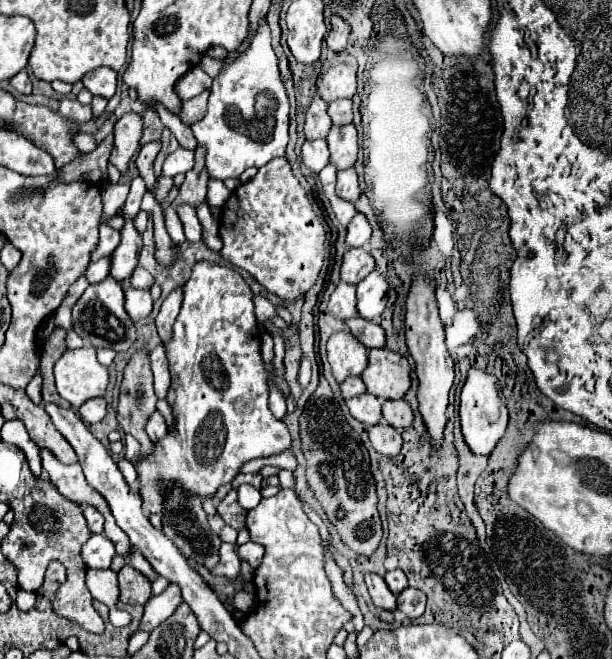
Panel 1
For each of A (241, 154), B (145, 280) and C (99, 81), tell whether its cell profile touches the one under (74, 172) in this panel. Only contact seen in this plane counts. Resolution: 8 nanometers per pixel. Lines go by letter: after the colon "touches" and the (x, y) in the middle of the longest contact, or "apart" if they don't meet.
A: apart
B: apart
C: apart

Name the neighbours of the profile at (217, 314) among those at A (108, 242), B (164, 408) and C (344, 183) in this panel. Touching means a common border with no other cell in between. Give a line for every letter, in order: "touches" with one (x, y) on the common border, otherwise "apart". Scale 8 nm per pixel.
A: apart
B: touches (173, 414)
C: apart

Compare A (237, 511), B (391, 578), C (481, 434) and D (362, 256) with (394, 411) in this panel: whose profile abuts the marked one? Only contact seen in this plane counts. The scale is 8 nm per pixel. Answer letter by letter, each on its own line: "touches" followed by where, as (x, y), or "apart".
A: apart
B: apart
C: apart
D: apart

